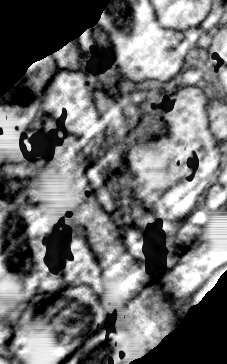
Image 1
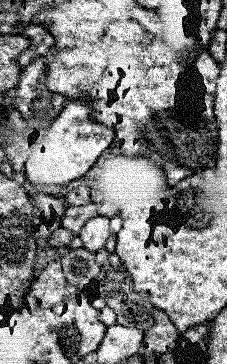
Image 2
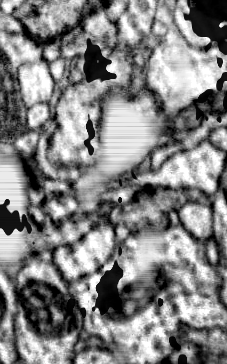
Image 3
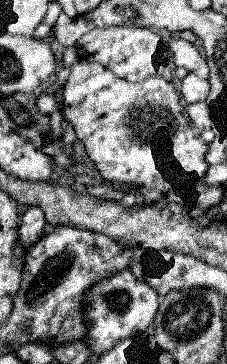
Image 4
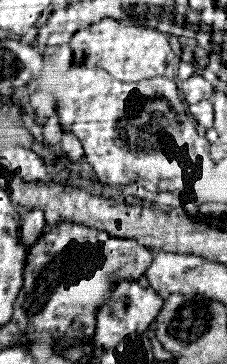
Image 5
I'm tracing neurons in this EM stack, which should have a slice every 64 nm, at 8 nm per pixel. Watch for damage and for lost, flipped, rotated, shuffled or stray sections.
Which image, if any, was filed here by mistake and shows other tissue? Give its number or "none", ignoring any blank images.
2

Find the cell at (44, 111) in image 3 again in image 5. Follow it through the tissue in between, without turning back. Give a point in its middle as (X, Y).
(203, 112)

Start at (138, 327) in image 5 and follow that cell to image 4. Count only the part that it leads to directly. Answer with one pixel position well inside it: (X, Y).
(120, 307)

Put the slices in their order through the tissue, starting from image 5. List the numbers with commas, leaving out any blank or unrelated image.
5, 4, 1, 3

